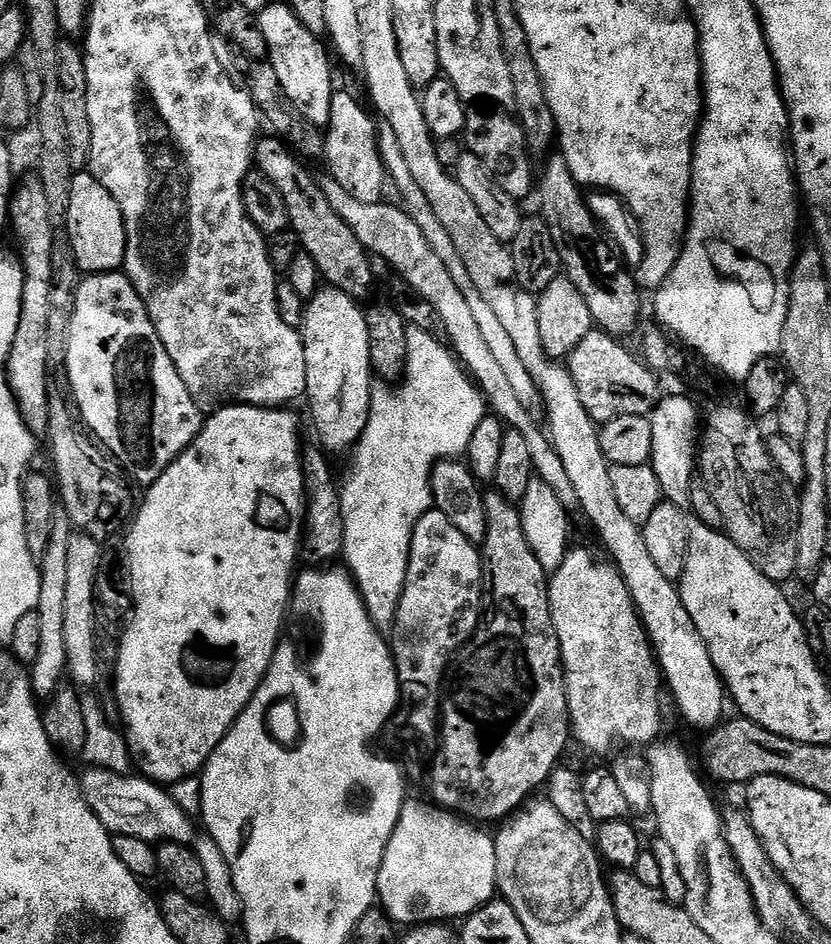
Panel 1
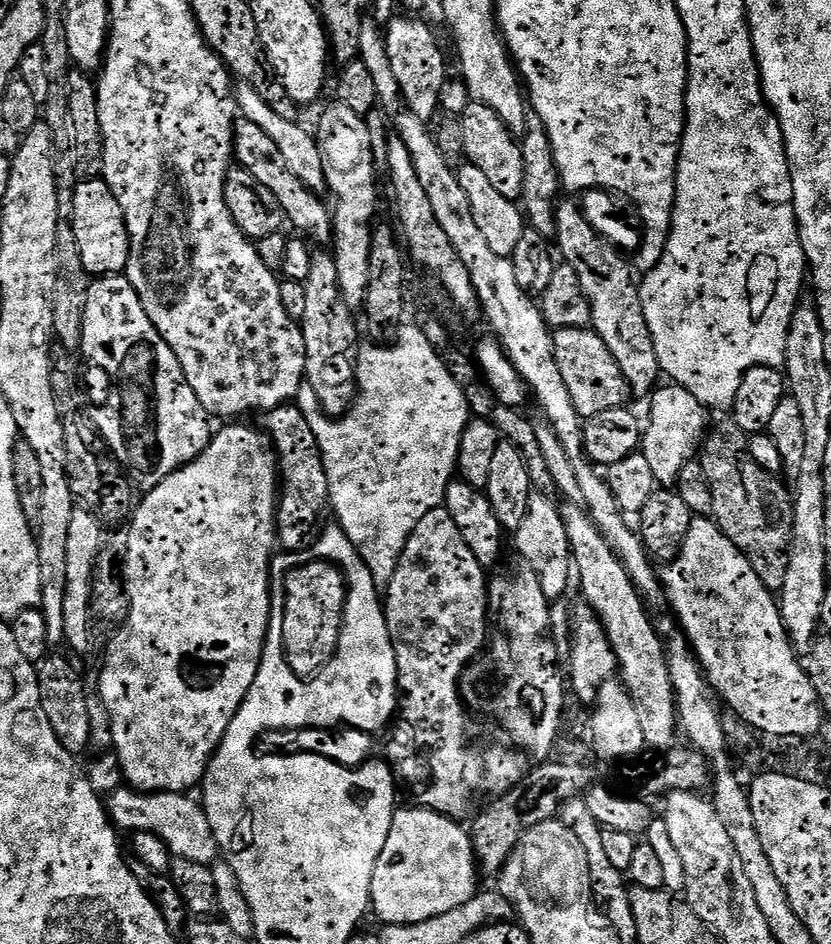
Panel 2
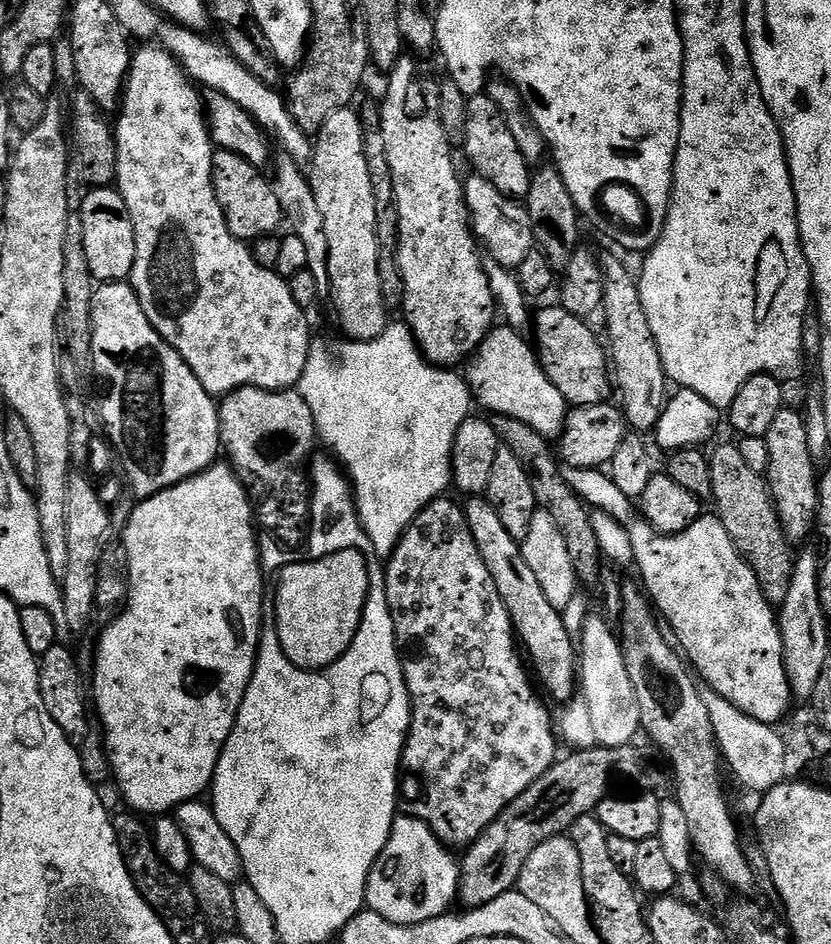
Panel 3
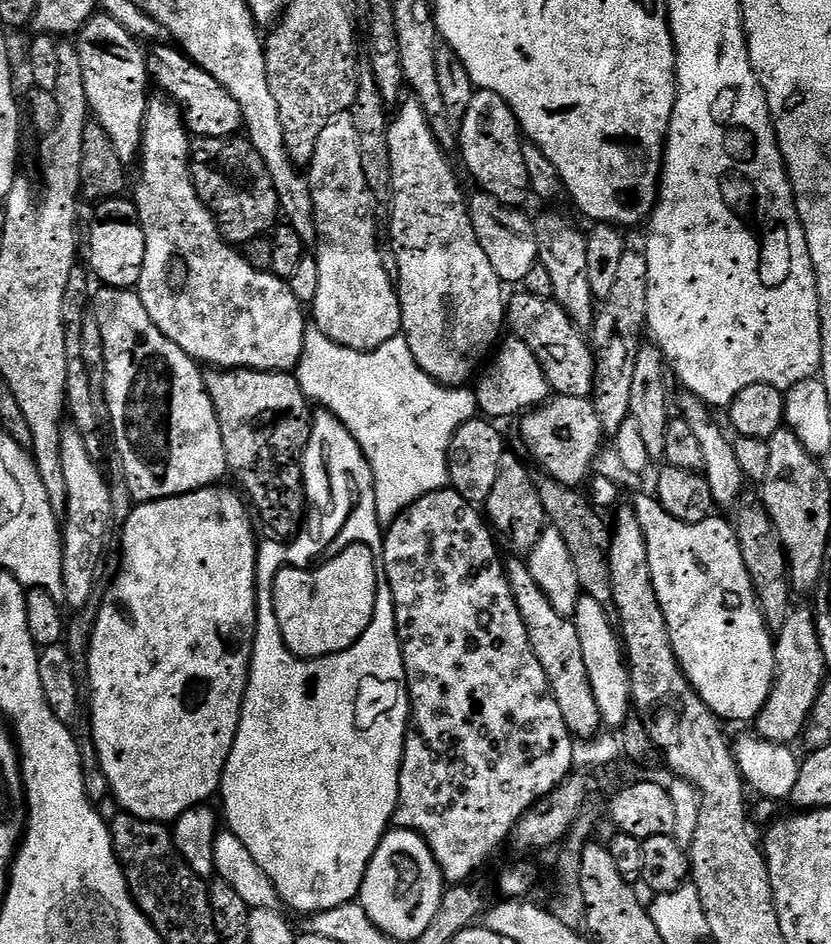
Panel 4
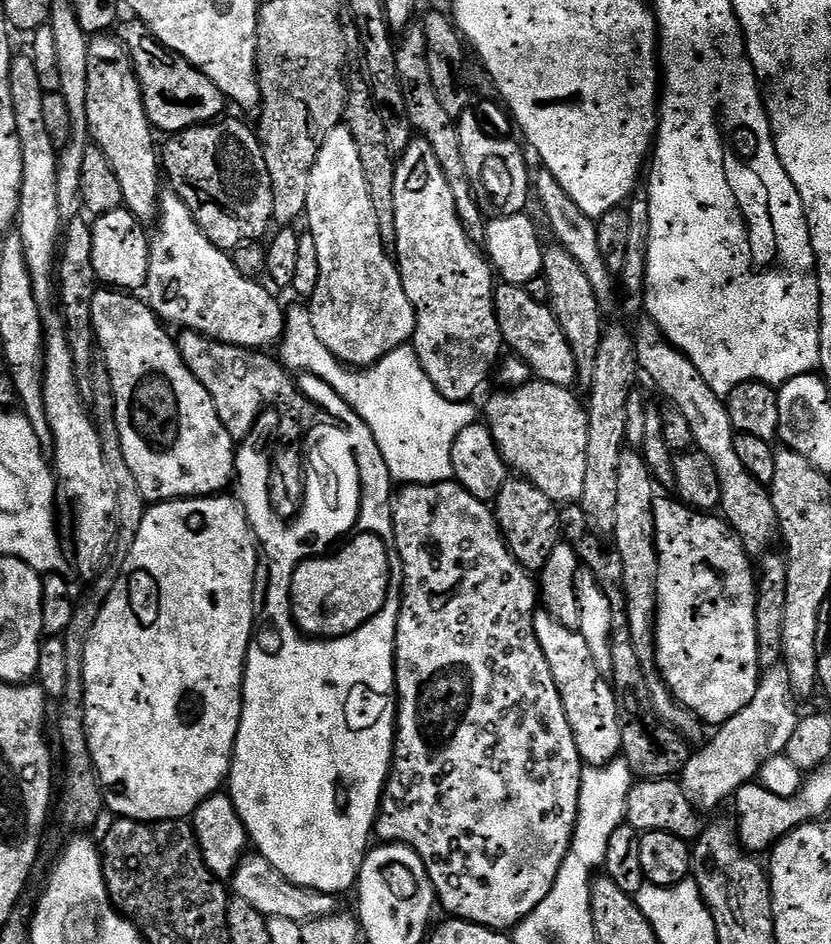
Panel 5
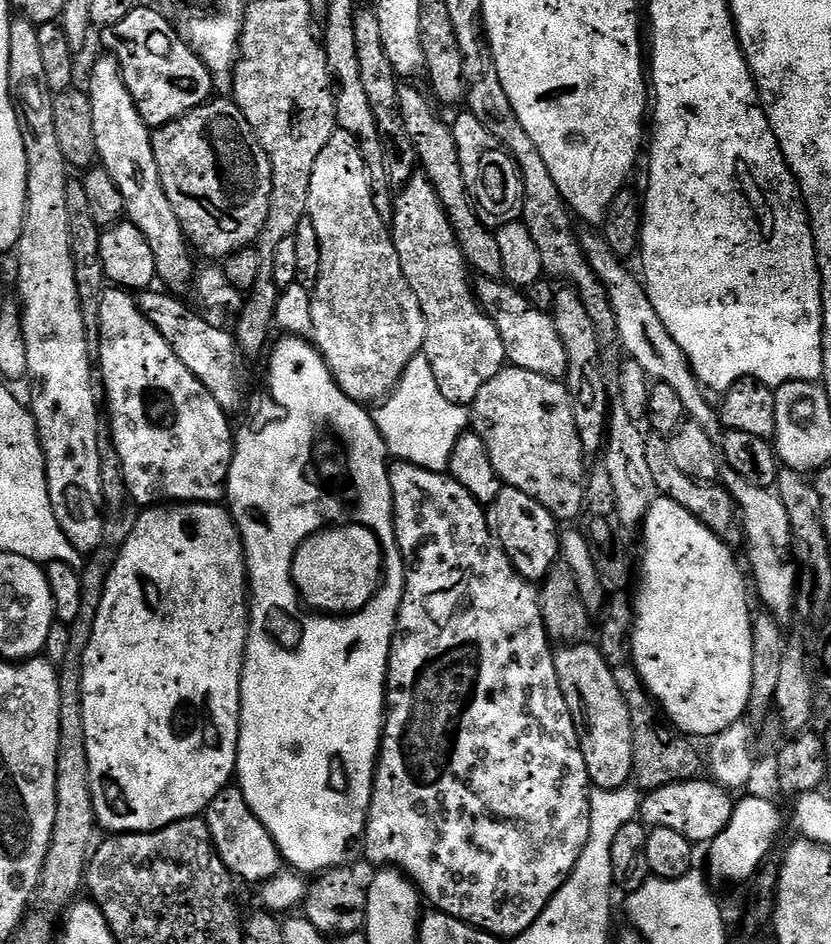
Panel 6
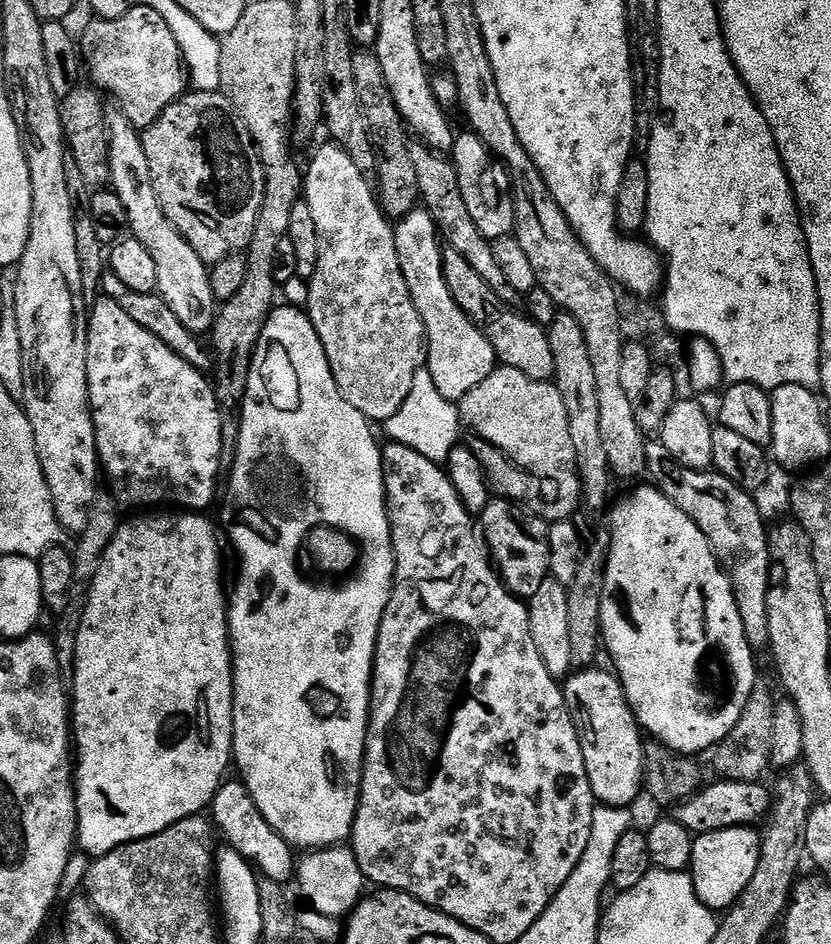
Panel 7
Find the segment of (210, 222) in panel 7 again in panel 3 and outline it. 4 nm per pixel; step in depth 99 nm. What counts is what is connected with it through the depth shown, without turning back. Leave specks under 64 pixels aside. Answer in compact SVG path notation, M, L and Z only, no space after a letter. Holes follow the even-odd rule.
M213 151L212 185L224 211L226 226L230 226L230 234L239 240L251 242L260 236L273 235L284 220L282 206L278 206L278 194L274 194L269 177L264 175L261 169L250 166L246 158L238 158L238 154Z

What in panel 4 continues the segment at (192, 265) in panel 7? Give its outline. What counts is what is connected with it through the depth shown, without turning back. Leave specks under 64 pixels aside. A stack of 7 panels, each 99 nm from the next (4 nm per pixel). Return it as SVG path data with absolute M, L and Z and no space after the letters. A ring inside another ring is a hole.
M97 14L86 21L75 37L78 58L82 61L82 78L86 82L86 98L91 119L110 134L118 158L126 166L137 163L142 146L144 119L150 99L148 57L141 41L118 26L114 18Z

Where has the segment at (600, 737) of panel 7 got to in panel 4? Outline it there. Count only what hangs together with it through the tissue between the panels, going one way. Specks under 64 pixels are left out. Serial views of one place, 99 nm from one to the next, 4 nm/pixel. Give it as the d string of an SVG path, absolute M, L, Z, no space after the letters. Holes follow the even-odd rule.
M509 559L506 571L512 593L518 602L518 610L522 614L522 622L526 622L530 646L538 662L542 662L542 670L546 670L548 685L552 687L558 710L562 710L562 718L566 718L566 726L576 738L597 735L601 731L602 721L598 714L598 704L594 702L594 692L590 690L586 664L582 662L582 645L578 642L578 630L569 617L558 614L558 610L550 606L550 598L542 594L542 586L534 582L531 567L525 561L523 564L520 560Z

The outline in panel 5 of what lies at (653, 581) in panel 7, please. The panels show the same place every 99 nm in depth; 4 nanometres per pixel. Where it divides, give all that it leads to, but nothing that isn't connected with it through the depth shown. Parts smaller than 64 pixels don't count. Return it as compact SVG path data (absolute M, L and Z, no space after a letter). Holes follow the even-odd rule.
M657 499L654 506L654 518L656 519L656 553L660 555L660 569L658 570L658 586L656 587L656 667L659 679L668 685L673 698L679 704L689 708L697 718L705 725L719 726L734 718L742 706L754 698L754 694L760 685L762 669L758 662L758 634L754 626L754 610L756 609L756 585L758 583L754 564L751 564L750 553L745 548L740 537L732 531L727 520L716 514L705 514L697 509L688 507L679 499Z

